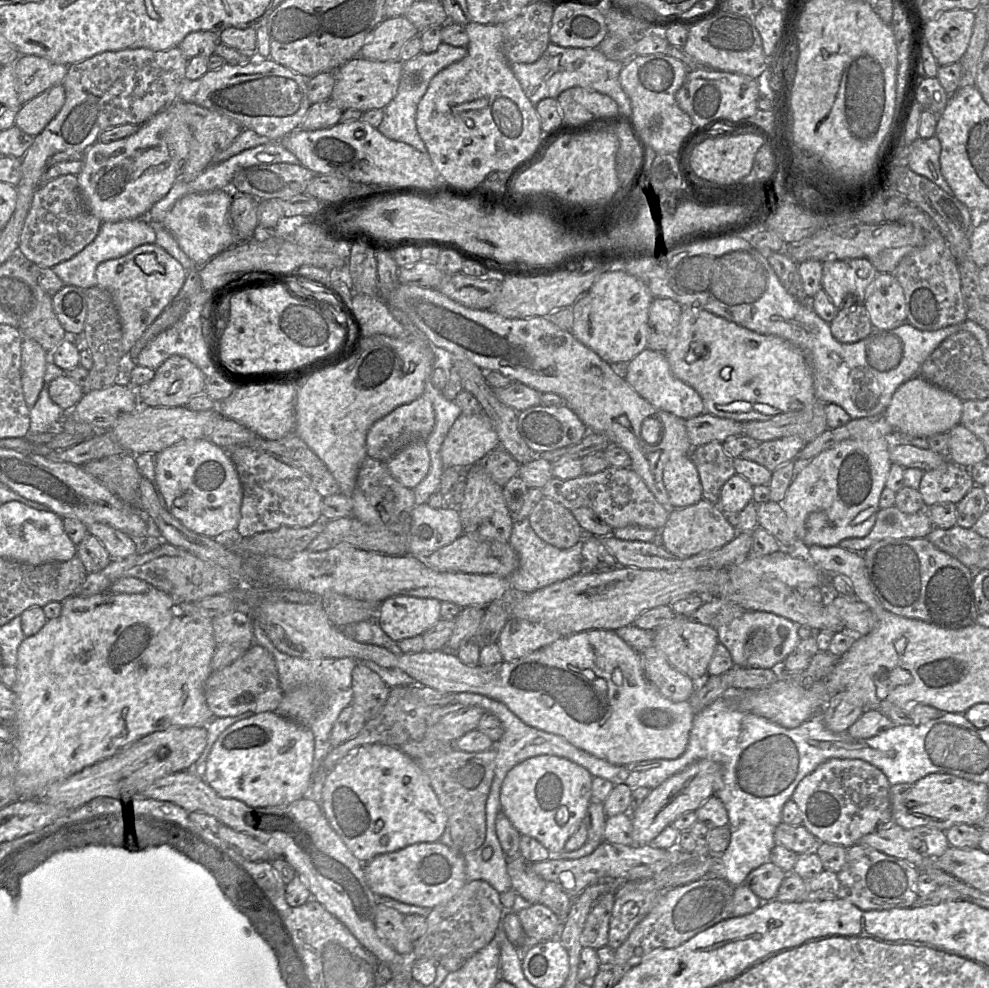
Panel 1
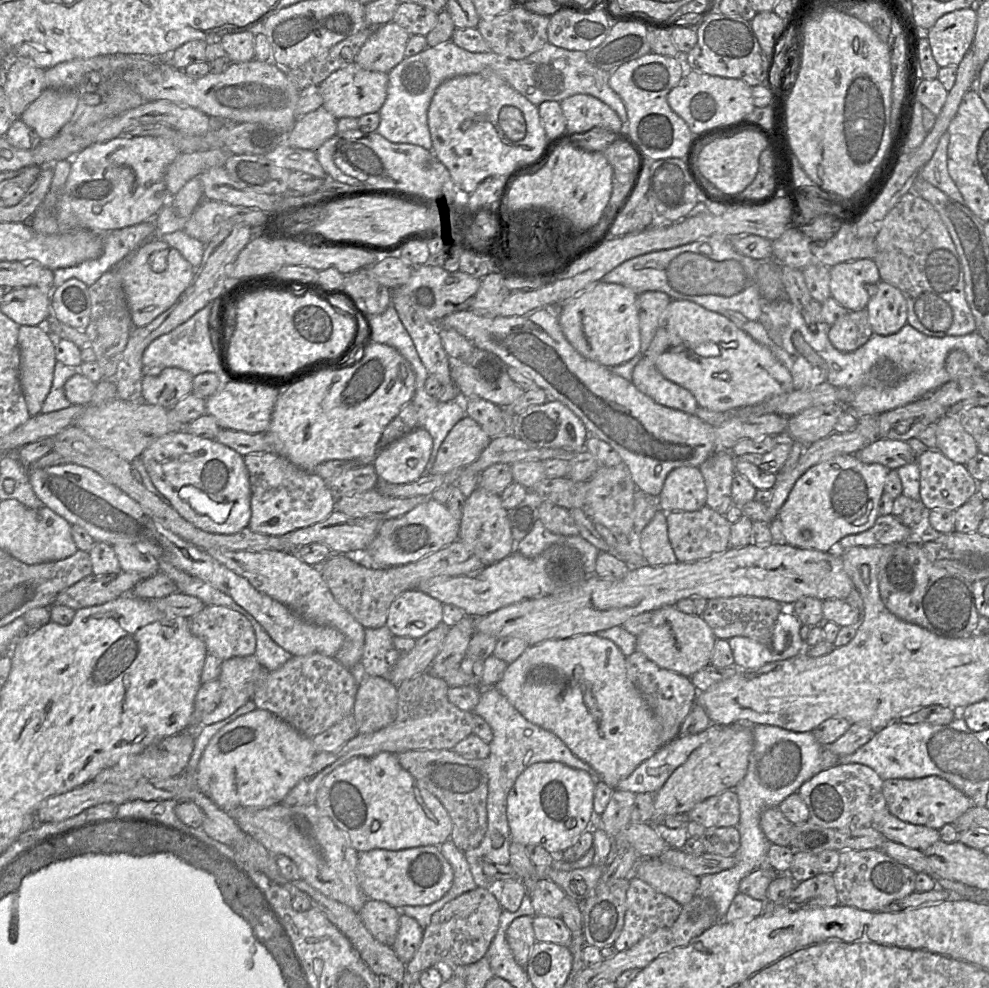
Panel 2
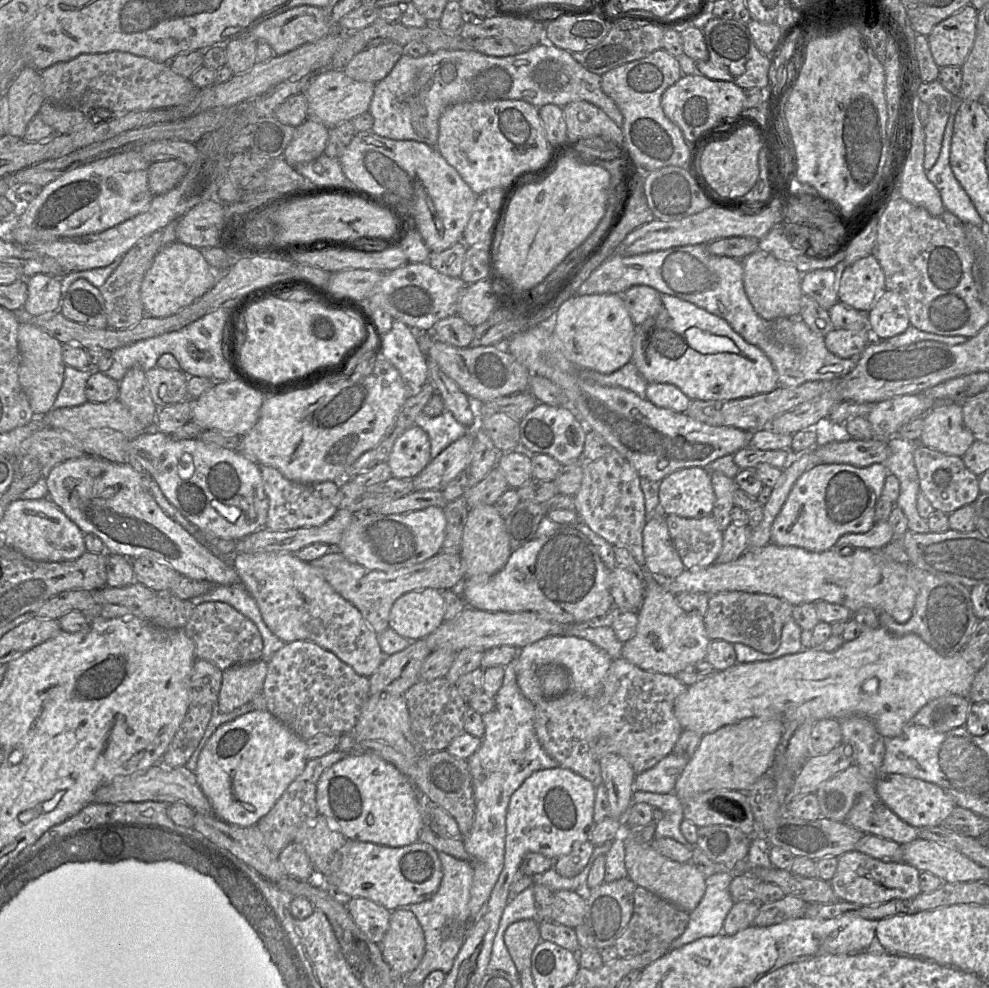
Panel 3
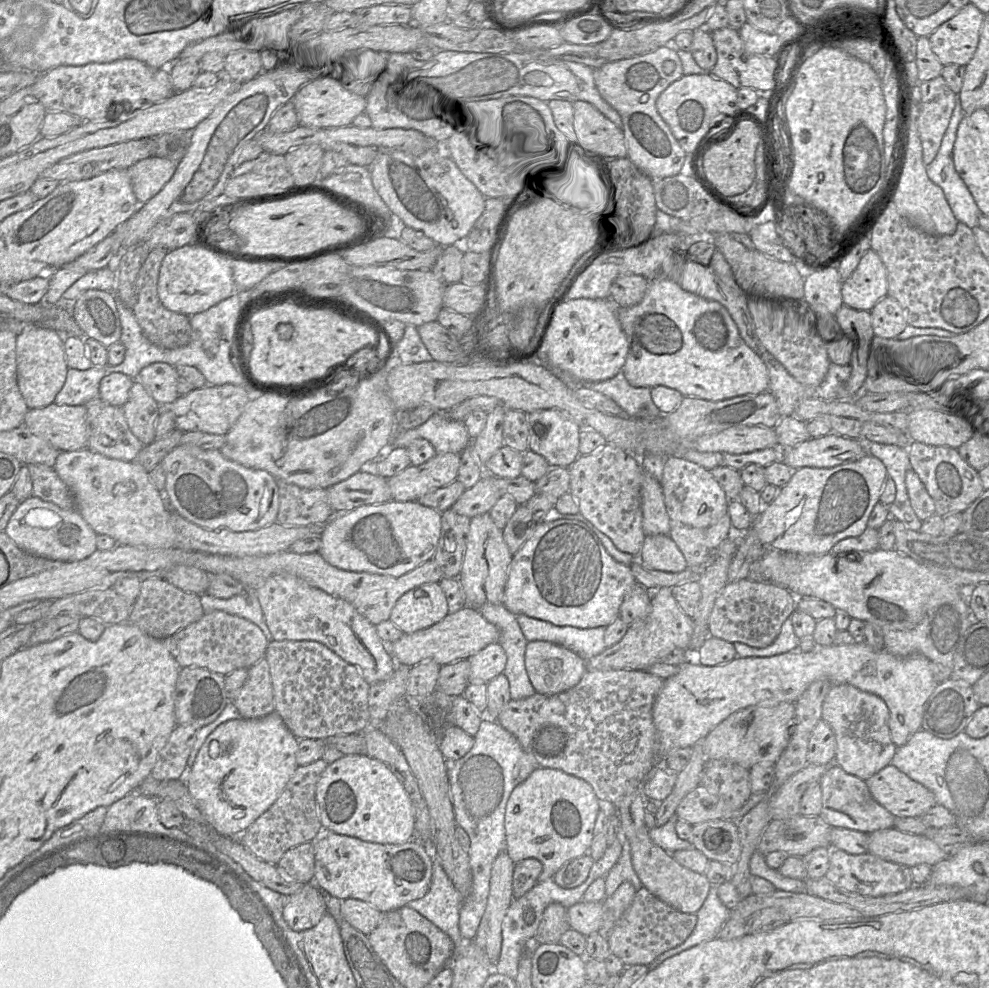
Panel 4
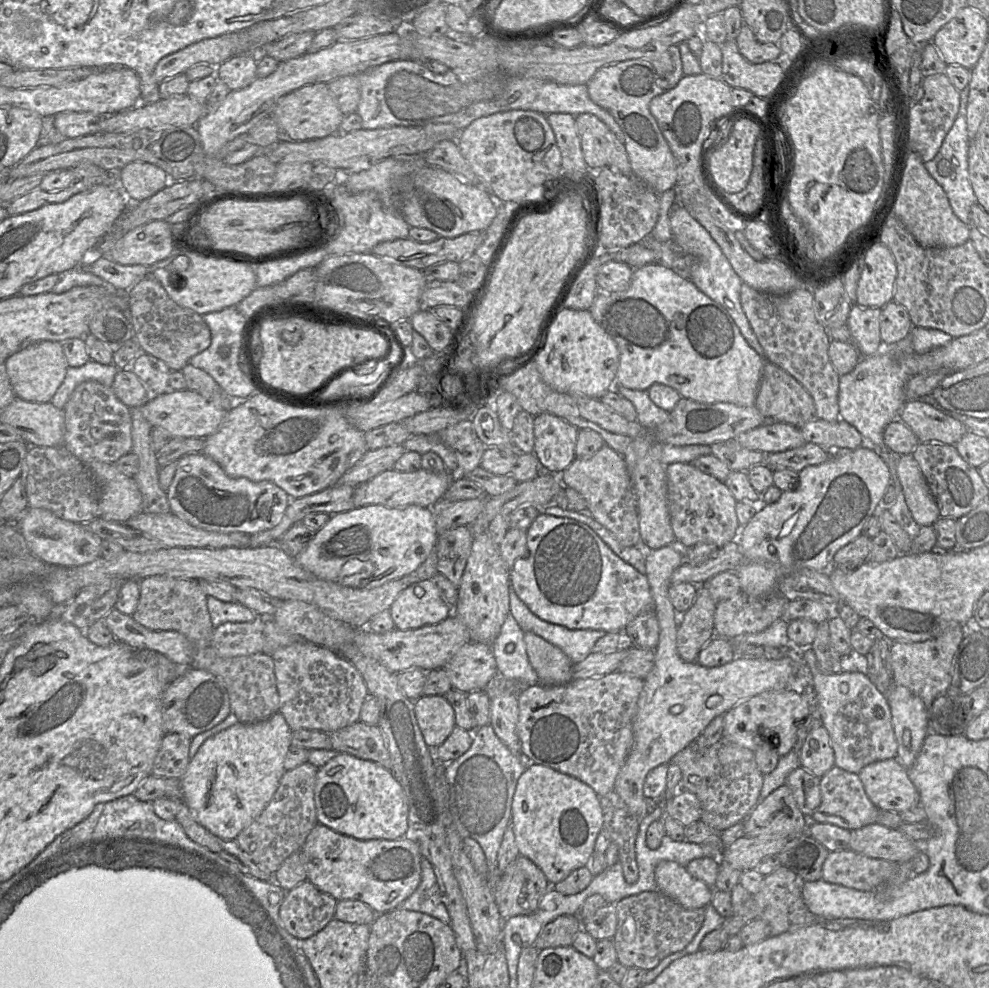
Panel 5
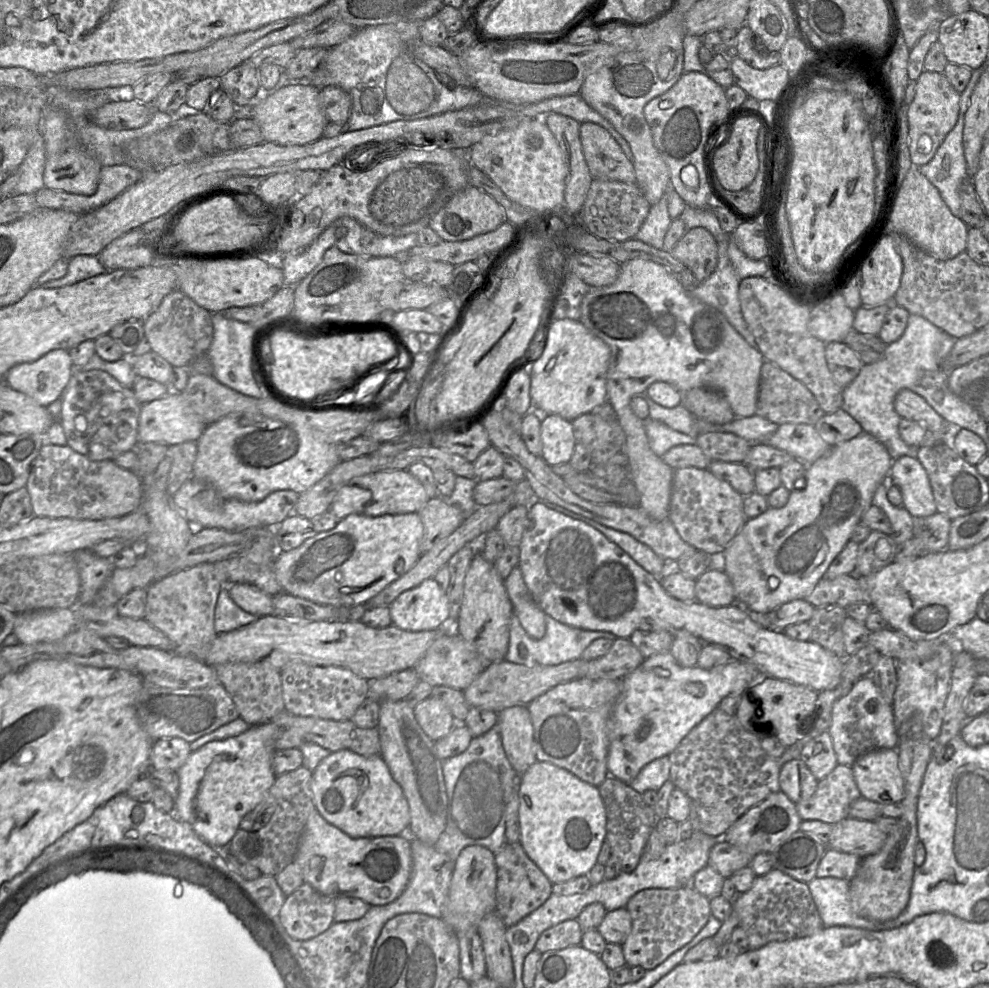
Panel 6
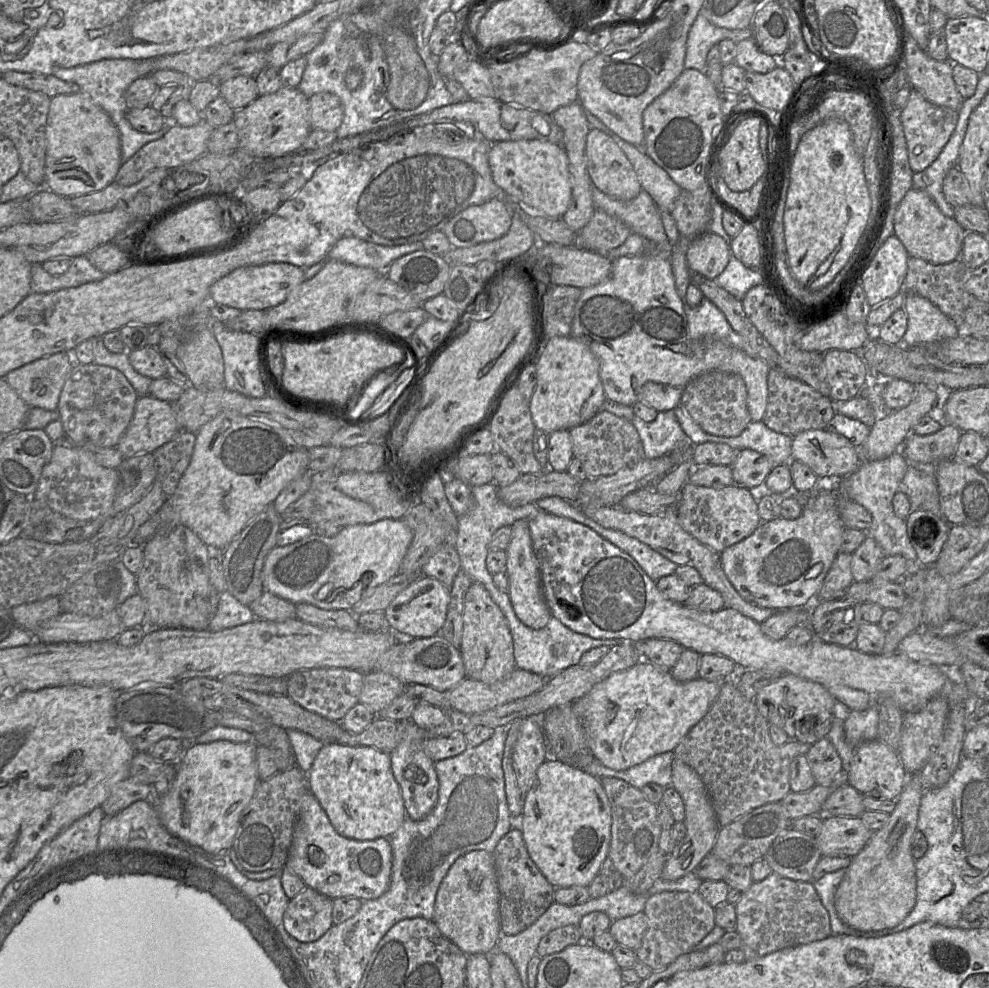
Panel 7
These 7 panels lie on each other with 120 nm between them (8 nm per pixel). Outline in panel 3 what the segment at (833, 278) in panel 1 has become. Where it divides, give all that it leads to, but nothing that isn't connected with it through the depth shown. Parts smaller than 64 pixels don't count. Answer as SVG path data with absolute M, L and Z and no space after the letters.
M871 254L845 267L839 275L839 302L860 312L867 314L884 290L883 270Z

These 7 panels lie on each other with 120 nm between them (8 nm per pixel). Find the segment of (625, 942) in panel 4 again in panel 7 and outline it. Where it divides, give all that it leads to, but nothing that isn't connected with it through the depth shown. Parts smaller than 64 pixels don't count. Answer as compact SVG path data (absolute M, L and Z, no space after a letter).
M664 891L653 894L646 901L643 913L647 918L647 928L636 955L638 961L649 966L653 972L663 970L679 956L693 951L716 926L715 908L697 891Z

